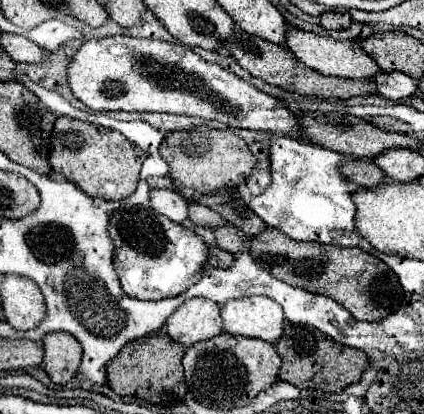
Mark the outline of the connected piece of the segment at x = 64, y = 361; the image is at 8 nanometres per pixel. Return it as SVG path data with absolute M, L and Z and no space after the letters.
M53 332L43 340L45 350L45 372L55 384L65 386L75 374L81 364L83 348L81 344L69 336L67 332Z

